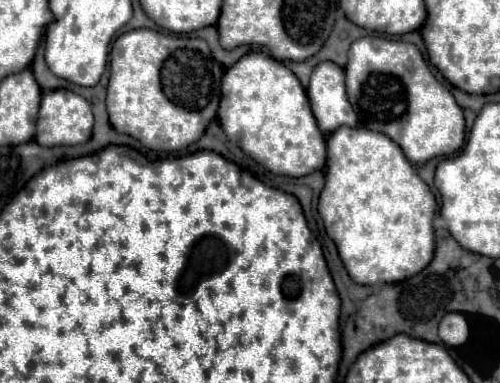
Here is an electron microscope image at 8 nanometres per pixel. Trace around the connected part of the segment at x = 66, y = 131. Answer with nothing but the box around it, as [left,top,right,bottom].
[35,89,93,147]

